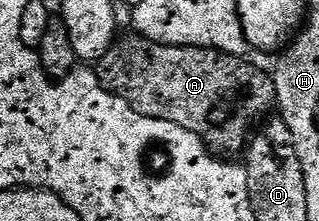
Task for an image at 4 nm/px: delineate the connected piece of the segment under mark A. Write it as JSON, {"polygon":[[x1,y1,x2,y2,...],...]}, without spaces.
{"polygon":[[142,36,120,37,97,63,99,83,110,92,125,100,141,116,157,120,170,120,181,128,193,132,216,155,235,154,248,145,251,117,272,105,273,94,269,87,273,78,262,74,255,66,243,62,242,57,221,54,204,46,166,46]]}

